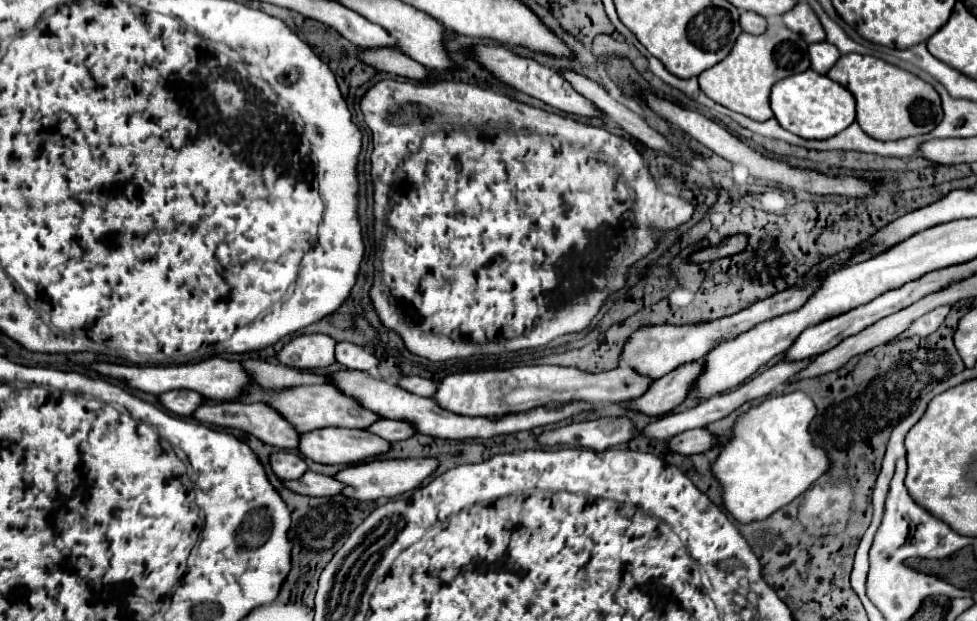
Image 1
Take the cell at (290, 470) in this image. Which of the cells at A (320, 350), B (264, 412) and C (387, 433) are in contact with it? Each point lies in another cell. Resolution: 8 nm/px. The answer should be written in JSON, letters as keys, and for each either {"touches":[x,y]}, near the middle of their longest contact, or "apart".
{"A":"apart","B":{"touches":[286,450]},"C":"apart"}

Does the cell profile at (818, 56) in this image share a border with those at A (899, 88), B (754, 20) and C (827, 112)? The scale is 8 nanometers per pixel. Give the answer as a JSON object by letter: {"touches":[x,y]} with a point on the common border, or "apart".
{"A":{"touches":[833,65]},"B":"apart","C":{"touches":[817,72]}}

